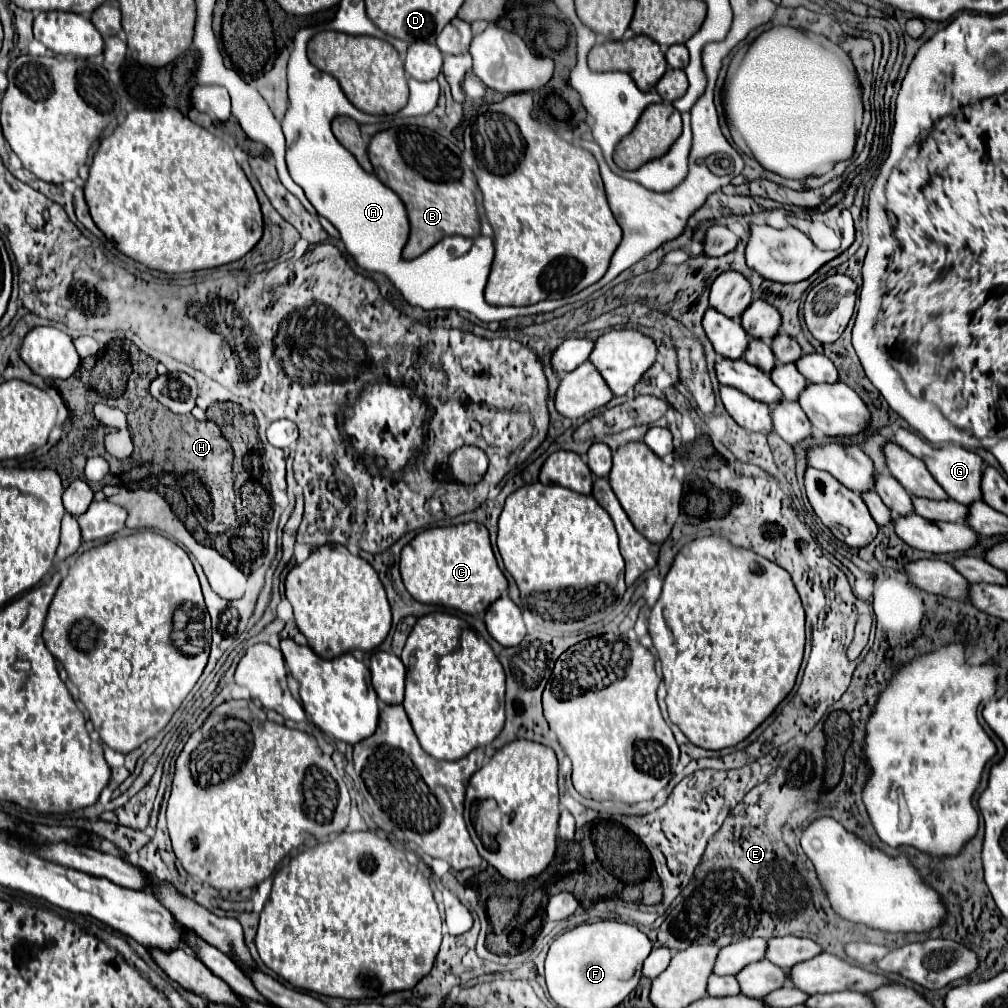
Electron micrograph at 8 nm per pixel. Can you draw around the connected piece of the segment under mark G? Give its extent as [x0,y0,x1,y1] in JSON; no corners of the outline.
[896,427,984,505]

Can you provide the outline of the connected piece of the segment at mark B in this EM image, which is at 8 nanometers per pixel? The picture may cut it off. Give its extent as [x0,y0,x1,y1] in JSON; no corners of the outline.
[368,127,480,259]

